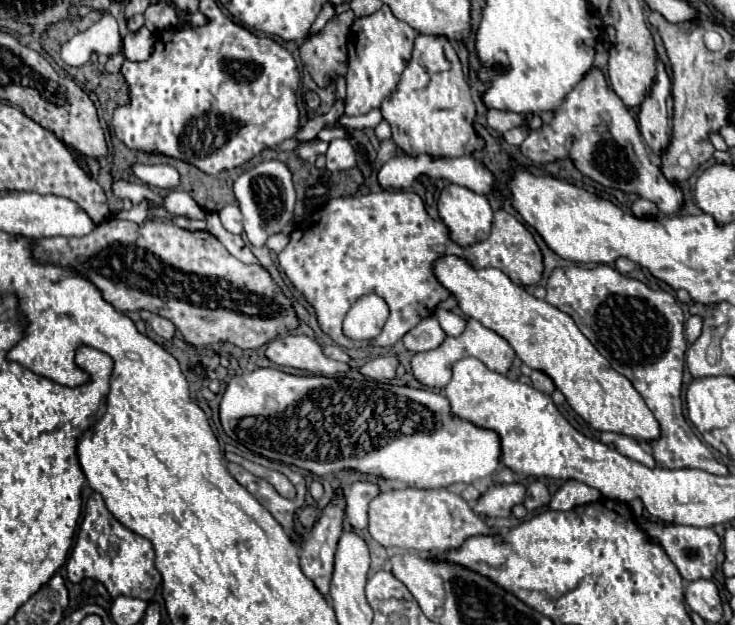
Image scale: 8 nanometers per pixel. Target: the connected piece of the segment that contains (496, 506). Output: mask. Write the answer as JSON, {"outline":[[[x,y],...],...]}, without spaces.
{"outline":[[[519,483],[511,485],[489,485],[473,507],[475,513],[485,517],[511,517],[511,507],[523,503],[525,487]]]}

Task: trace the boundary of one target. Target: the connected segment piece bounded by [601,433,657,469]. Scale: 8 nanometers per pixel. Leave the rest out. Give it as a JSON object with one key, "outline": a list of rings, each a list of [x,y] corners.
{"outline":[[[601,433],[601,441],[603,441],[605,445],[613,445],[621,455],[625,455],[625,457],[629,457],[629,459],[633,459],[633,461],[649,467],[649,469],[657,467],[653,455],[647,453],[645,447],[641,447],[641,445],[639,445],[637,441],[633,441],[631,437],[617,435],[617,433]]]}

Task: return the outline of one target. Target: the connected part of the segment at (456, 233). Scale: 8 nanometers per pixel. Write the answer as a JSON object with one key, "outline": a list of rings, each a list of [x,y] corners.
{"outline":[[[451,183],[439,193],[437,211],[453,243],[467,247],[489,237],[493,209],[485,195]]]}

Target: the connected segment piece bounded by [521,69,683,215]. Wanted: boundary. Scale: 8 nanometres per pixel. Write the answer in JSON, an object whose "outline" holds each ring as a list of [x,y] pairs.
{"outline":[[[591,69],[583,81],[575,85],[565,101],[555,109],[553,121],[543,125],[539,131],[531,131],[521,143],[521,151],[537,163],[571,157],[583,175],[605,187],[637,193],[639,197],[653,201],[665,215],[673,215],[683,209],[681,189],[673,187],[663,177],[661,169],[649,161],[635,119],[629,115],[623,101],[611,93],[601,69]]]}

